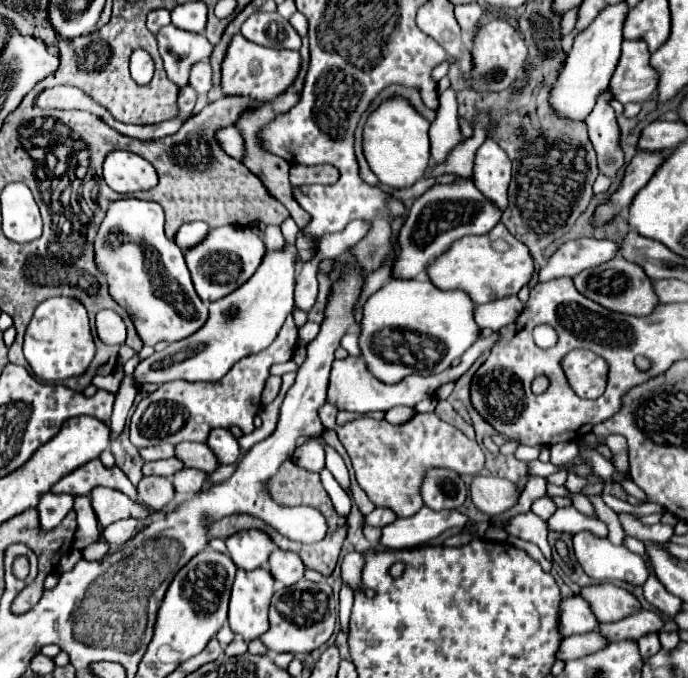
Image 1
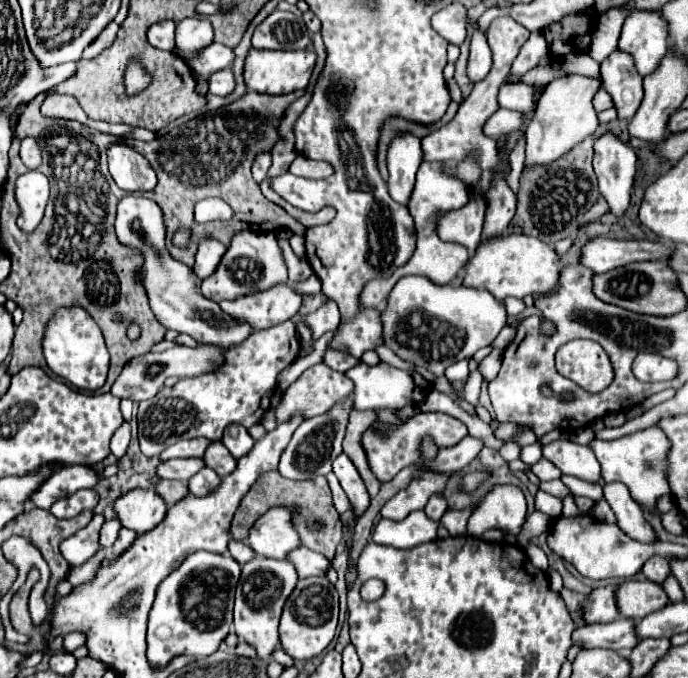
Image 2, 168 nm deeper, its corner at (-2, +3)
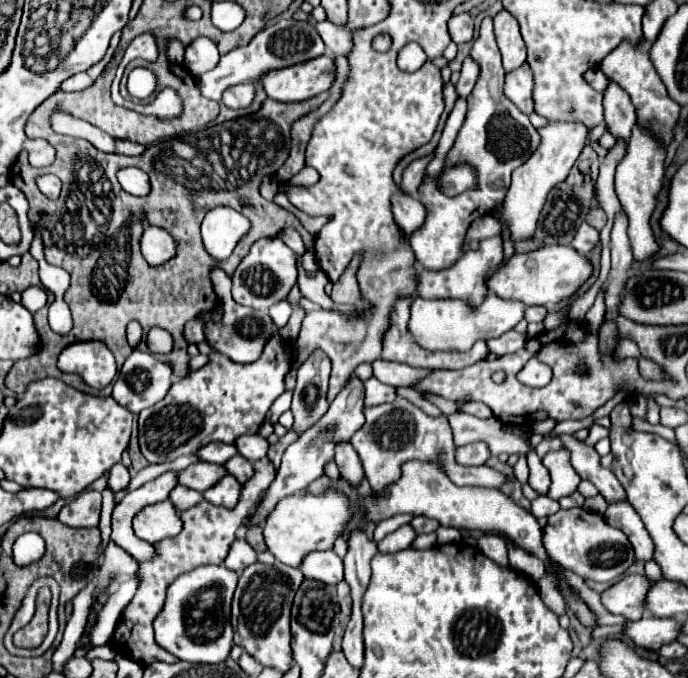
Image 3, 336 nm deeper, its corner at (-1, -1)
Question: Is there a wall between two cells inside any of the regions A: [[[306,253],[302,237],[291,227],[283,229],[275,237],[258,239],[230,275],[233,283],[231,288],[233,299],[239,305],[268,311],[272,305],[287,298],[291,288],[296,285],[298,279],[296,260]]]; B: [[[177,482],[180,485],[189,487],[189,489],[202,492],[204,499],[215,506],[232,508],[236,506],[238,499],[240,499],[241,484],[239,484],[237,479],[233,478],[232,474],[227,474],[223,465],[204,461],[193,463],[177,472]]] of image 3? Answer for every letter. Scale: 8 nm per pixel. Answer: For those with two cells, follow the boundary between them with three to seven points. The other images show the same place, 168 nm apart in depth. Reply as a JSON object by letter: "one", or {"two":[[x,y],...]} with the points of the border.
{"A":{"two":[[277,236],[288,246],[298,256]]},"B":{"two":[[226,474],[214,482],[202,492]]}}

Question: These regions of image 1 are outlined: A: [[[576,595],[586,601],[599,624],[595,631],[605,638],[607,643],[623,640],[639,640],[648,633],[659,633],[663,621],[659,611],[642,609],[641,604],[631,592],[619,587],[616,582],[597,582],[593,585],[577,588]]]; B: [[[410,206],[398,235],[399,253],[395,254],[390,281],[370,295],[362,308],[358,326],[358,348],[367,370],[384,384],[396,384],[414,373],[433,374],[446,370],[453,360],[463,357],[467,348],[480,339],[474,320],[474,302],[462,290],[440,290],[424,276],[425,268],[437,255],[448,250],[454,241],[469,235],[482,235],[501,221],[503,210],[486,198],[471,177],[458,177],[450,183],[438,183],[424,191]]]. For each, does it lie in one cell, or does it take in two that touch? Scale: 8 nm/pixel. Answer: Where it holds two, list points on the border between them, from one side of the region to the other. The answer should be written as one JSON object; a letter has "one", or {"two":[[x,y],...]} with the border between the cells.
{"A":{"two":[[641,609],[616,621],[599,623]]},"B":{"two":[[423,276],[406,279],[391,278]]}}

